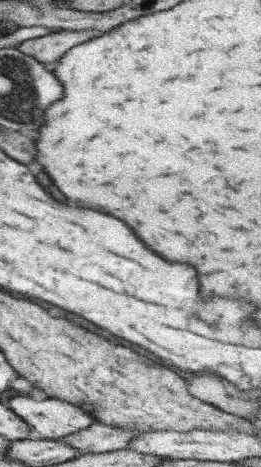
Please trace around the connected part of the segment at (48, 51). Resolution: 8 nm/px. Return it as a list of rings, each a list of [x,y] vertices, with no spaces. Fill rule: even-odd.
[[[93,28],[85,30],[59,30],[41,37],[24,40],[16,47],[25,56],[35,58],[39,64],[47,64],[63,56],[67,50],[76,44],[92,39],[102,33]]]

